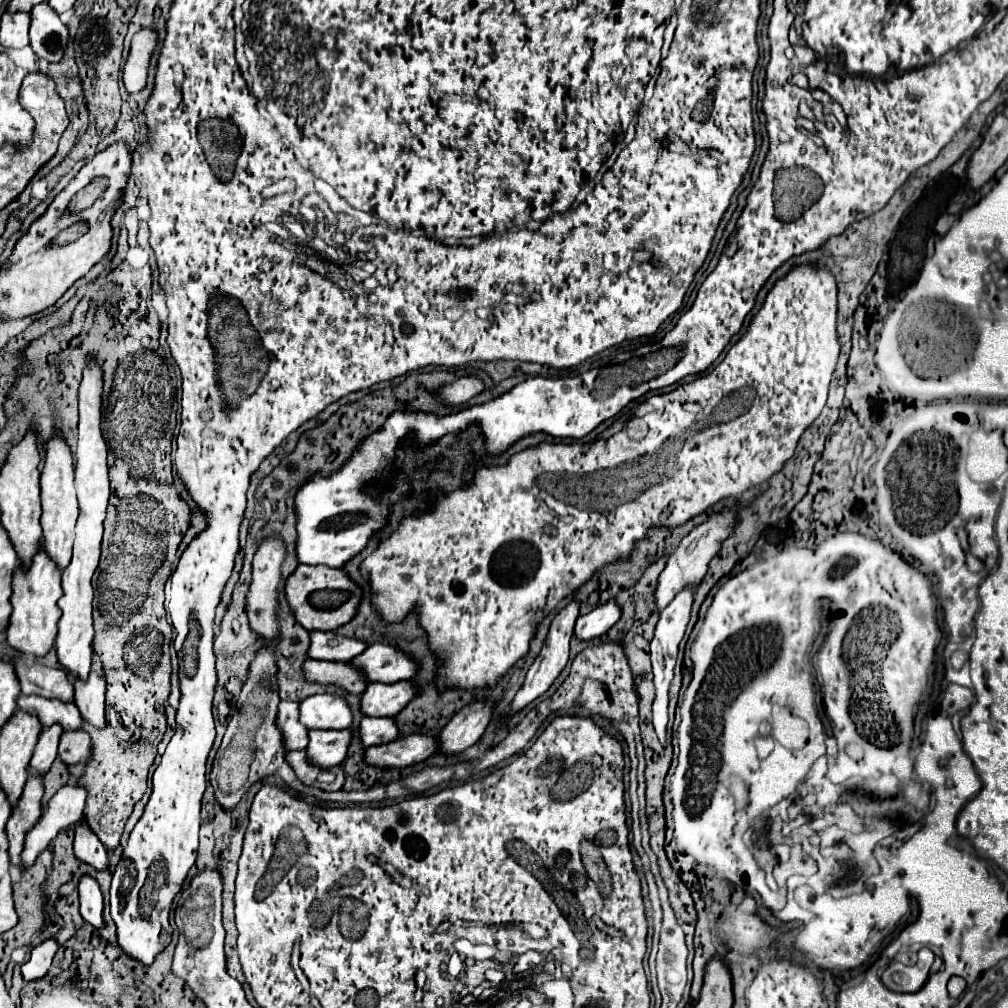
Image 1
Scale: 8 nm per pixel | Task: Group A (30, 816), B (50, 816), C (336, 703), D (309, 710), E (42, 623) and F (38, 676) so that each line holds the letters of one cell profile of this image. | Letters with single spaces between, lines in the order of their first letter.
A
B
C D
E
F

